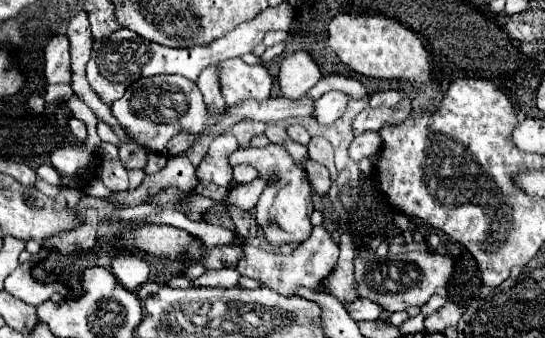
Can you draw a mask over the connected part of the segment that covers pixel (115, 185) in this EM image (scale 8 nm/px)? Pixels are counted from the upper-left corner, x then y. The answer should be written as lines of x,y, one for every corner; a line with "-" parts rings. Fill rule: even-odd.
110,159
100,165
100,179
112,191
126,191
128,189
128,173
118,159

